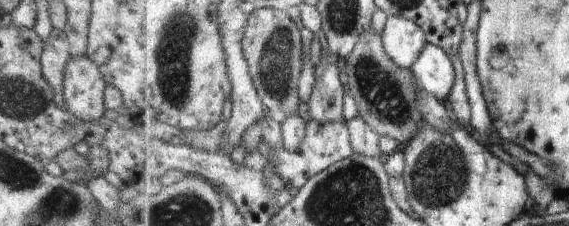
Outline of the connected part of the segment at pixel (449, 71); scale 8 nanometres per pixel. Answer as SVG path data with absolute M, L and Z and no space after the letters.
M428 43L412 69L428 94L440 100L449 99L456 83L456 69L442 47Z

